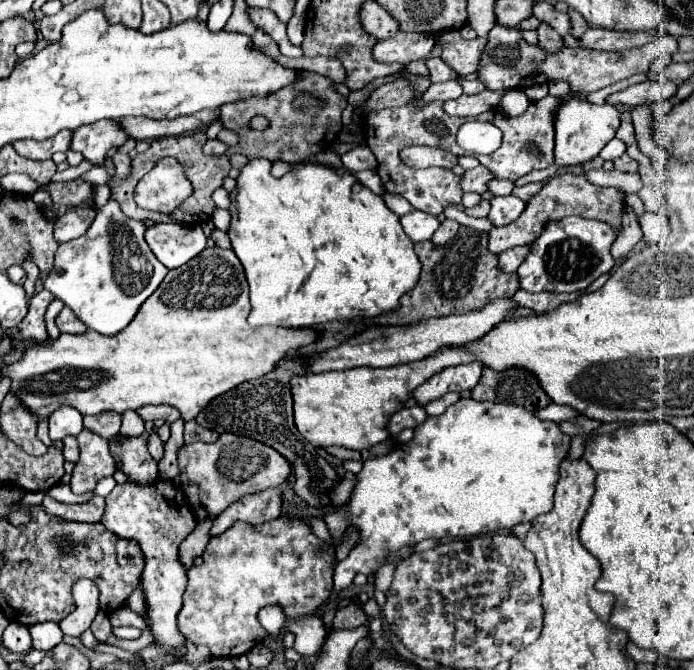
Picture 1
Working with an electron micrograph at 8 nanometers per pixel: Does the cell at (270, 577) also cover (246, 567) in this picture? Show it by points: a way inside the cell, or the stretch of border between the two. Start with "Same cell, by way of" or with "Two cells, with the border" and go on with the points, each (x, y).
Same cell, by way of (258, 573)

